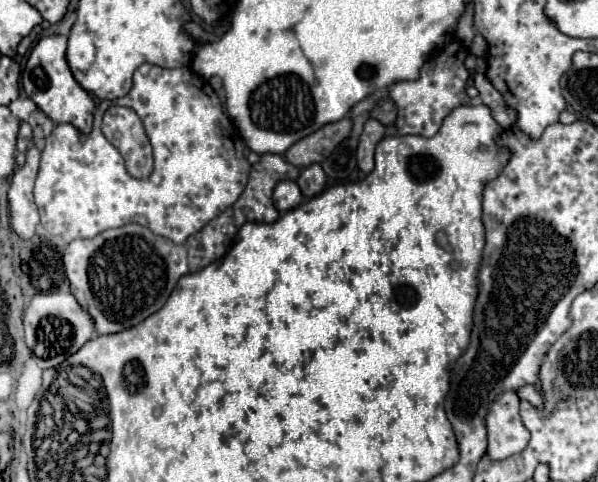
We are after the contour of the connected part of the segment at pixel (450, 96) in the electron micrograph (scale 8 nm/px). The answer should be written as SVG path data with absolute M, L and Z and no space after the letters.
M451 41L443 49L437 51L435 57L431 57L423 67L421 75L415 81L397 81L389 85L389 97L397 105L397 133L399 135L421 135L421 137L433 137L441 121L447 117L447 113L453 107L469 105L469 95L465 93L469 71L465 69L465 59L469 55L469 49L461 41Z

